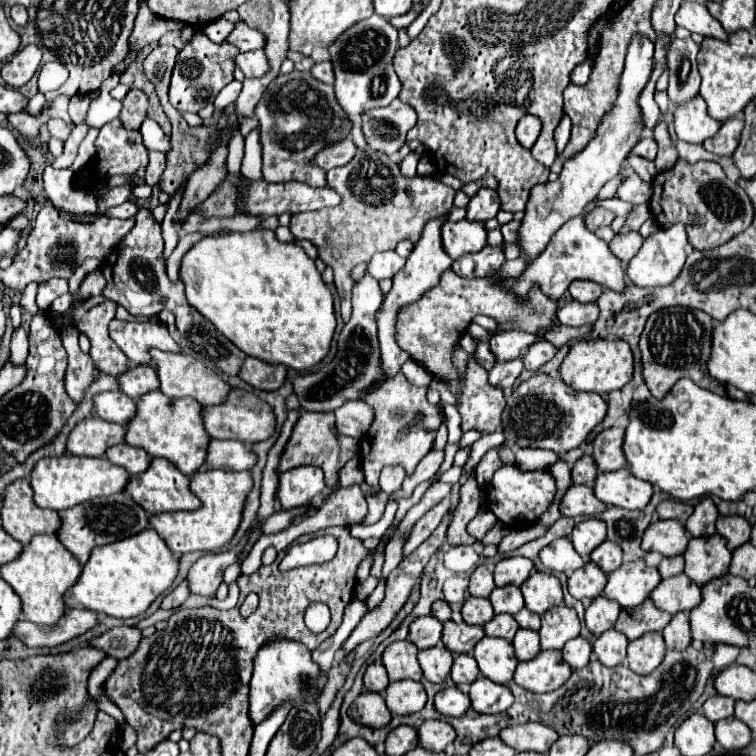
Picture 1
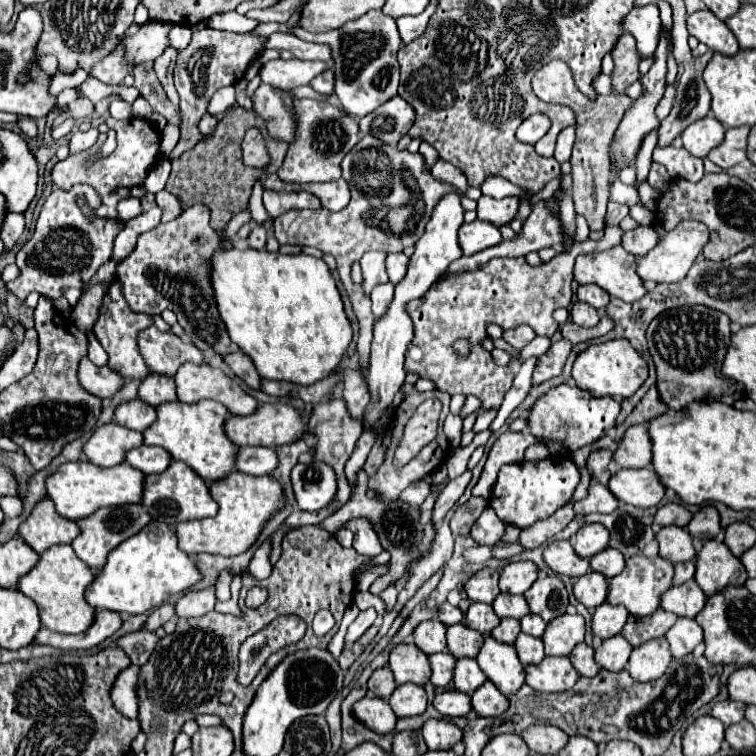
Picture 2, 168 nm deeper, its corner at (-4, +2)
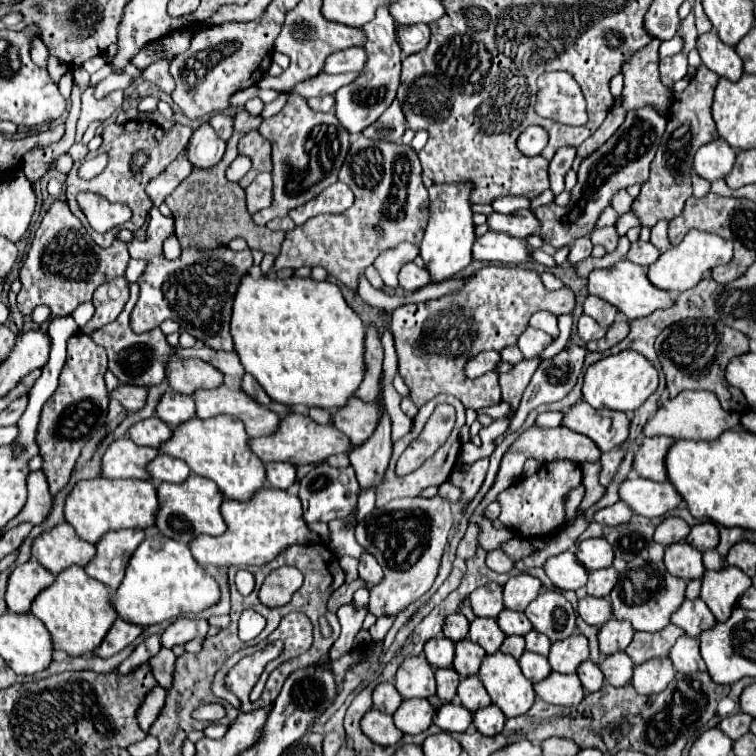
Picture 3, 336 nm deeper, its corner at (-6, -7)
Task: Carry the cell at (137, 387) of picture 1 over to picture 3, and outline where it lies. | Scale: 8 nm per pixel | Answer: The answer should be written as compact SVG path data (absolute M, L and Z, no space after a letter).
M170 389L160 397L160 403L156 405L156 415L162 421L166 421L170 427L176 427L176 425L188 421L194 413L196 413L194 399L190 395L174 393Z

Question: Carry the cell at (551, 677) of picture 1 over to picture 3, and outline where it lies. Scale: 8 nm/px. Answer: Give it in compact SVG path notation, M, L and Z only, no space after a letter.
M552 671L546 679L534 685L534 691L540 699L552 705L578 705L584 699L584 689L576 673L562 675Z

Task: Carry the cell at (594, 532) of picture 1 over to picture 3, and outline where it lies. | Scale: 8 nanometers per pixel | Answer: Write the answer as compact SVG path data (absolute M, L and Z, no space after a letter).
M598 537L598 539L582 541L578 545L576 557L586 569L602 569L602 567L610 567L612 565L614 553L610 549L610 543L604 537Z

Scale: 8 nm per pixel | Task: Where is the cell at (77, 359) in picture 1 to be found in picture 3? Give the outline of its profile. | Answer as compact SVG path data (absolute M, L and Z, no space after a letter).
M118 385L114 391L110 391L110 399L120 401L126 411L138 411L144 407L146 389L138 385Z

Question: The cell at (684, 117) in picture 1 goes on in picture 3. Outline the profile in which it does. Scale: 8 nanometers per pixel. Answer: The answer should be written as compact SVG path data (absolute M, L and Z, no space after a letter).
M714 139L706 145L702 145L694 157L694 169L700 177L714 181L720 177L726 177L736 161L736 151L726 145L722 139Z

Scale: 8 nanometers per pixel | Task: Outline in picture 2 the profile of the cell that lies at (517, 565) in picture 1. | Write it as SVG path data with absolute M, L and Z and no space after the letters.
M510 562L500 574L500 592L504 594L524 594L538 576L534 562Z

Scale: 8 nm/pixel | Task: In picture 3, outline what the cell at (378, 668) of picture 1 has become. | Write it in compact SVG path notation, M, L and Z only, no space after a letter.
M380 683L380 685L376 685L376 689L372 693L372 701L378 711L392 715L400 707L402 697L392 683Z

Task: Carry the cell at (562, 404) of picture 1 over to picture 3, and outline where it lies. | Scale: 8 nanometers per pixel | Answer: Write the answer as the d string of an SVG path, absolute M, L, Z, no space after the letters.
M586 401L572 405L564 413L560 425L590 437L602 453L622 445L630 429L626 413L618 413L612 409L594 409Z

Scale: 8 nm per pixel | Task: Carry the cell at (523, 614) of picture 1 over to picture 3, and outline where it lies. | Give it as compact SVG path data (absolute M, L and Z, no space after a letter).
M532 629L530 633L524 635L524 639L526 639L526 649L528 649L528 651L540 653L540 655L548 655L550 639L548 639L544 633L538 633L536 629Z

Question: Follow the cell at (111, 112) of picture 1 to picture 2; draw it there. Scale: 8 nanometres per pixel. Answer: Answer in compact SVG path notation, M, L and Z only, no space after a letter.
M114 100L110 104L110 116L116 118L116 120L126 120L126 118L132 118L132 110L130 110L130 104L124 102L124 100Z

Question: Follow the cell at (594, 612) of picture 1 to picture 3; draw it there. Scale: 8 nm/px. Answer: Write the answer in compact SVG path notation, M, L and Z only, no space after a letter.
M610 619L606 625L600 627L600 633L598 633L600 653L612 655L612 653L624 651L630 645L632 635L634 635L634 629L632 629L632 625L628 621Z

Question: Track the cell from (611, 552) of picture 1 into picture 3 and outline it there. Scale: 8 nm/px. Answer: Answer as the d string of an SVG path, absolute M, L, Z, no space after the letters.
M606 567L606 569L596 569L590 571L590 579L588 579L588 595L594 597L608 597L610 591L614 589L618 581L618 571L614 567Z

